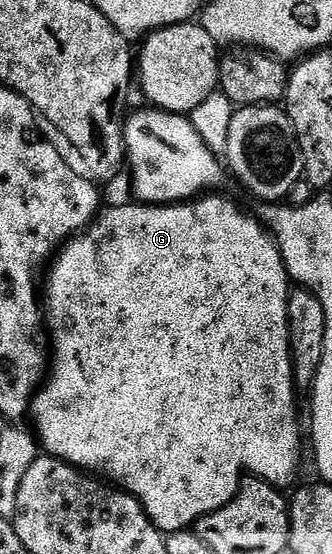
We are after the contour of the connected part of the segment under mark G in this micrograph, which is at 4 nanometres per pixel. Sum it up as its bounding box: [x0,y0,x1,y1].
[32,194,302,534]

